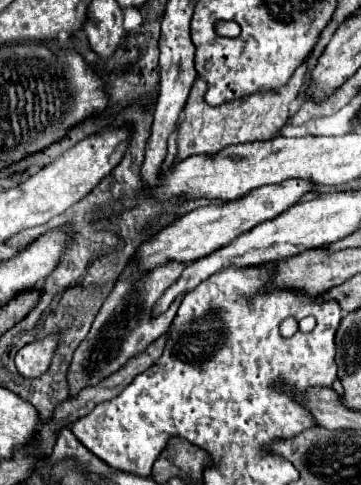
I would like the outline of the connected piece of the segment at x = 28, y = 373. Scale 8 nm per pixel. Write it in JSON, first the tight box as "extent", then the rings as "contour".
{"extent":[16,336,56,378],"contour":[[[54,336],[24,346],[16,354],[16,368],[18,368],[18,372],[22,376],[26,376],[26,378],[38,378],[42,372],[48,370],[50,360],[54,356],[54,350],[56,350]]]}

